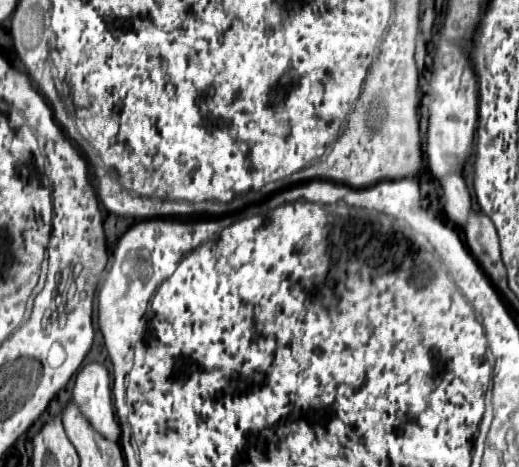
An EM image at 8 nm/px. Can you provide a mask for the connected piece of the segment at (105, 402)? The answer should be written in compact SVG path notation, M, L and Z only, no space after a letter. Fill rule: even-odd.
M91 362L79 370L73 388L73 402L95 432L111 442L119 442L121 428L115 418L111 378L103 364Z

